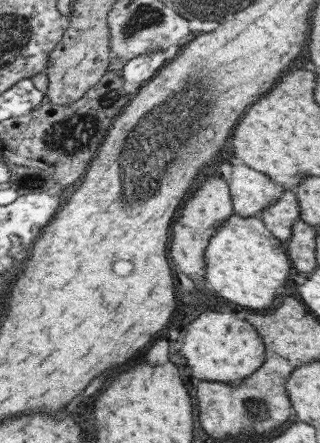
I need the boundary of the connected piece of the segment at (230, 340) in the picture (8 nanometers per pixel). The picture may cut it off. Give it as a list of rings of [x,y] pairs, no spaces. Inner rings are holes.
[[[208,311],[198,315],[190,325],[179,351],[192,369],[192,375],[213,382],[238,383],[254,373],[265,360],[265,346],[261,335],[249,322],[232,313]]]

